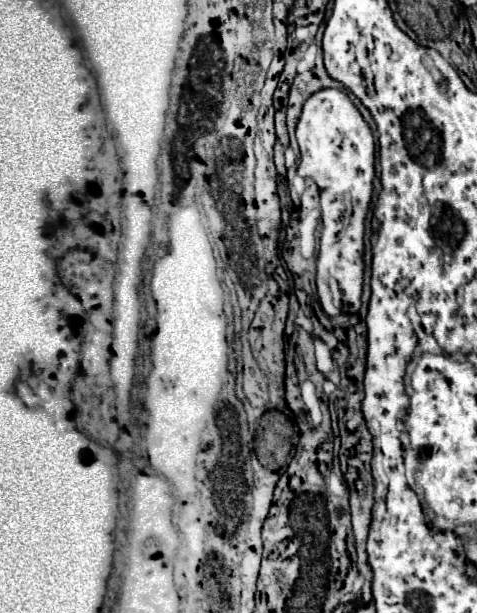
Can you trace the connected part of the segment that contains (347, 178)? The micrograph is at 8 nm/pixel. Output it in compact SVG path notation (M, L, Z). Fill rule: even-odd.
M325 88L311 94L303 104L303 112L297 122L297 142L301 148L297 174L313 178L321 188L323 230L317 256L319 302L329 316L339 314L329 288L329 280L337 280L345 312L355 314L361 306L363 234L375 178L375 140L371 128L345 92Z

